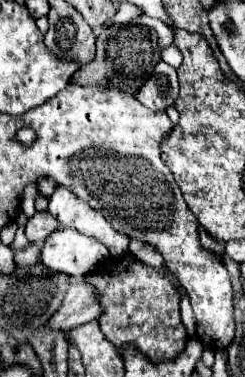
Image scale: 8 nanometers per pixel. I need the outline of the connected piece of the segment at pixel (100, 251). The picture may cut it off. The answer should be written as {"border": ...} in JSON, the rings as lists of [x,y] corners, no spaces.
{"border":[[[73,229],[53,231],[41,249],[41,263],[45,267],[71,277],[91,273],[105,257],[109,257],[109,251],[103,243]]]}

